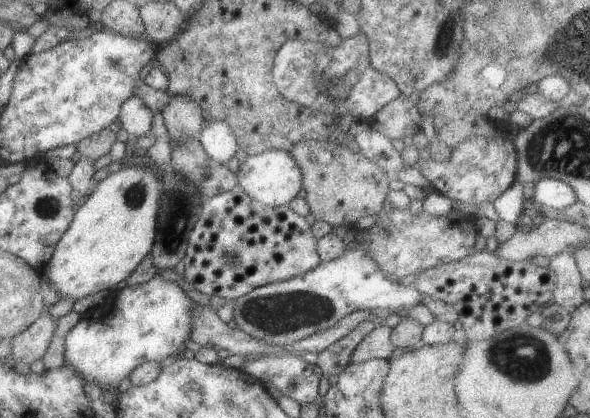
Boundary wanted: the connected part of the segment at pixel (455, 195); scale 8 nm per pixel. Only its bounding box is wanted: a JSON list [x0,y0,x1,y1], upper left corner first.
[412,137,516,205]

